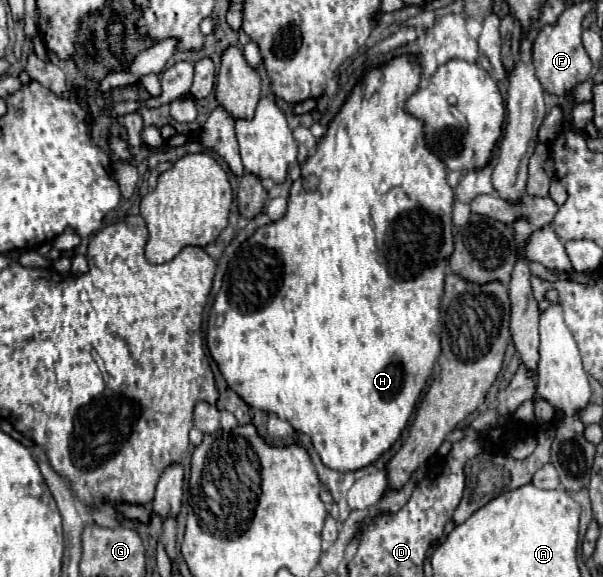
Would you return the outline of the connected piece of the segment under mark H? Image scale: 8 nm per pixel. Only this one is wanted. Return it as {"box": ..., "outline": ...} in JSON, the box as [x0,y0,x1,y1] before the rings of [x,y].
{"box":[205,55,454,471],"outline":[[[416,55],[394,57],[386,65],[372,67],[364,73],[362,81],[356,83],[354,91],[348,95],[340,111],[328,123],[324,137],[318,141],[316,153],[308,157],[302,167],[302,173],[318,177],[318,187],[314,191],[306,191],[302,185],[302,179],[306,175],[302,175],[300,181],[292,183],[288,213],[280,221],[272,221],[266,227],[256,229],[256,233],[240,245],[238,253],[228,265],[222,289],[210,312],[211,318],[205,337],[206,346],[214,361],[218,363],[228,387],[234,389],[250,407],[274,413],[280,419],[290,421],[290,425],[296,431],[306,433],[312,439],[312,445],[320,455],[322,463],[336,471],[362,469],[392,447],[392,443],[400,437],[402,429],[406,427],[414,411],[414,405],[428,377],[432,375],[434,361],[440,355],[440,297],[444,293],[446,263],[454,249],[452,243],[454,189],[446,181],[448,169],[444,161],[440,161],[440,157],[436,157],[424,141],[424,123],[418,117],[410,115],[404,107],[406,99],[412,93],[416,93],[420,85],[420,75],[422,65]]]}

